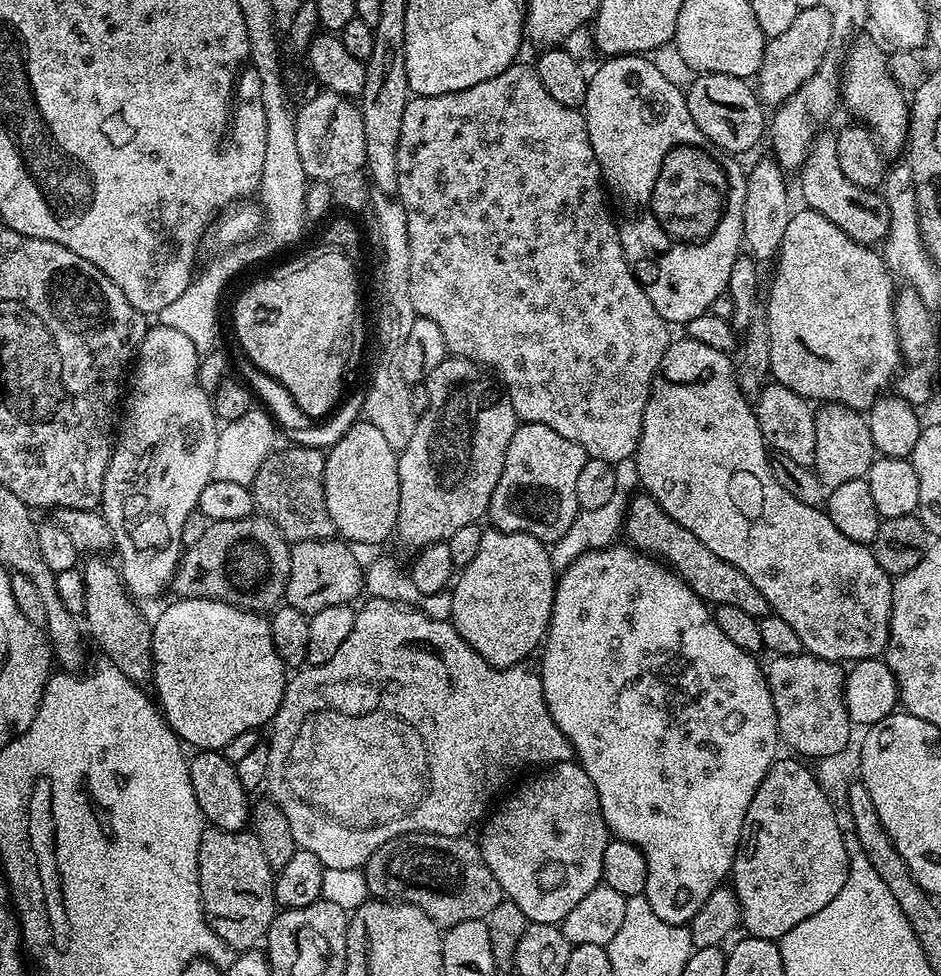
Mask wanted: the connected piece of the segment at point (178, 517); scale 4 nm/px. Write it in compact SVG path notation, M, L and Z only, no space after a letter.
M159 323L149 327L130 372L132 389L129 392L127 389L122 404L123 415L125 412L128 417L121 428L119 425L112 457L103 476L100 511L112 531L115 551L120 551L118 567L124 585L133 597L141 601L158 595L163 588L165 591L171 585L182 555L182 526L185 525L187 516L197 509L196 503L198 494L202 494L202 486L212 481L214 450L218 446L219 431L211 395L199 385L201 357L194 342L190 342L186 334Z

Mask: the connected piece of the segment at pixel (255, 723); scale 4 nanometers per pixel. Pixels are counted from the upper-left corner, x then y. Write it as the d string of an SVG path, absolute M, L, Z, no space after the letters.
M176 598L171 602L152 625L151 683L156 684L155 699L164 719L189 749L223 750L230 738L263 729L263 724L265 727L276 717L284 697L286 666L274 650L268 620L261 613L247 612L221 600Z

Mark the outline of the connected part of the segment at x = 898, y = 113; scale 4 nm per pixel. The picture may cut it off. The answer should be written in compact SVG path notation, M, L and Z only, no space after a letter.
M860 40L842 60L840 98L843 107L853 112L855 119L869 128L885 153L905 151L908 143L908 114L910 100L894 82L888 69L888 56L872 40Z

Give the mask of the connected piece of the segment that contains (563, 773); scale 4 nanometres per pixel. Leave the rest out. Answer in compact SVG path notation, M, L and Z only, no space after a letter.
M578 762L554 764L533 776L536 777L529 784L522 785L496 813L487 817L478 843L490 874L498 878L501 893L515 902L528 921L559 925L590 890L602 883L602 854L606 854L610 833L602 818L598 790L594 790L590 774Z

